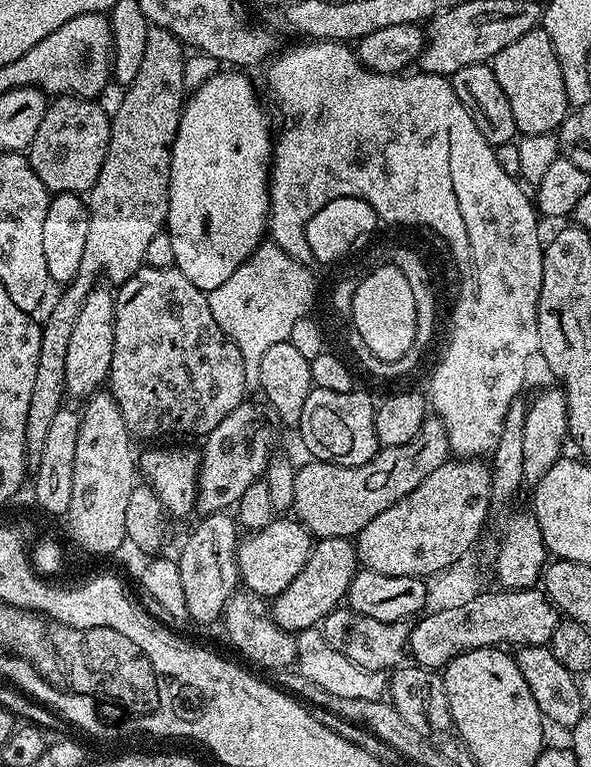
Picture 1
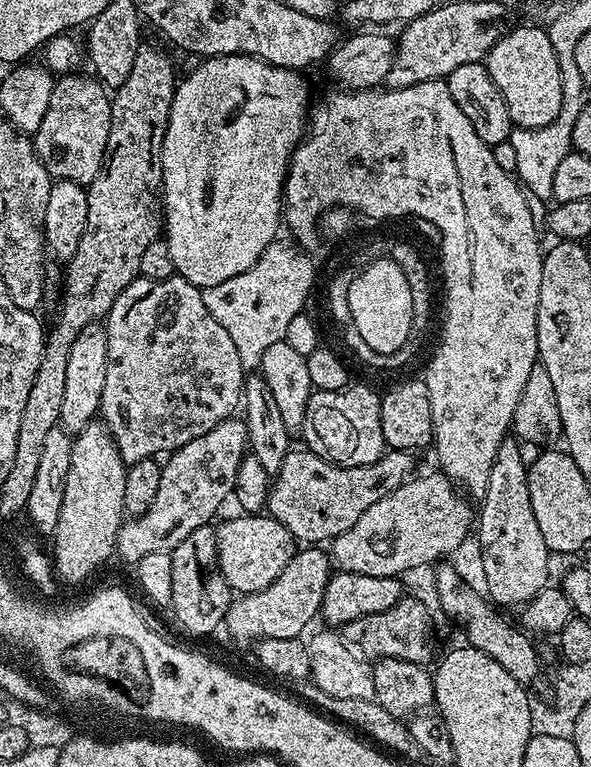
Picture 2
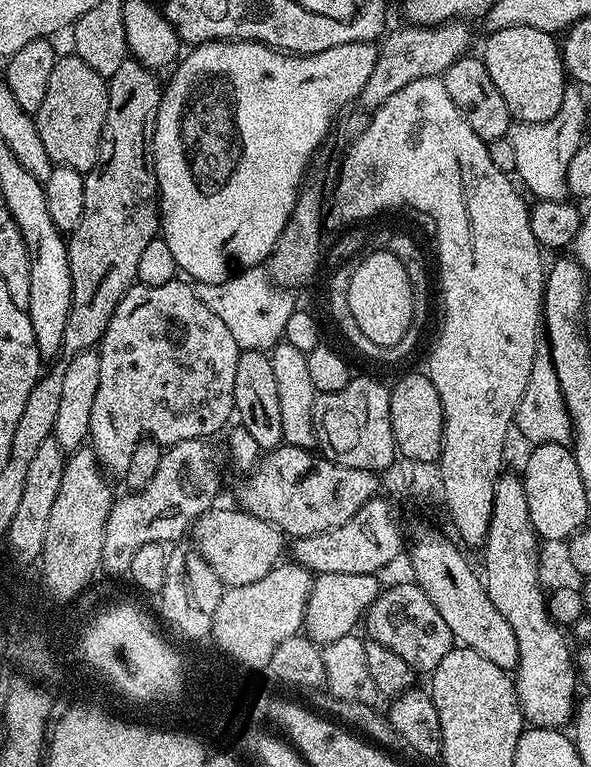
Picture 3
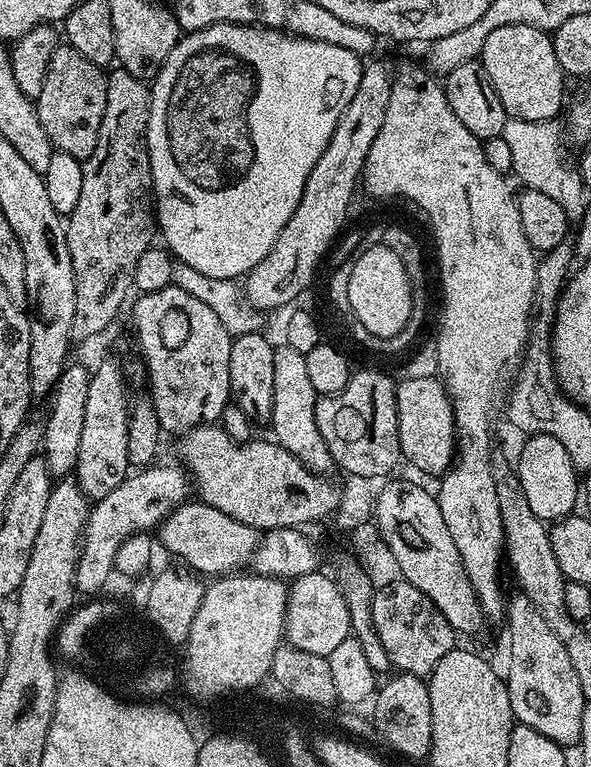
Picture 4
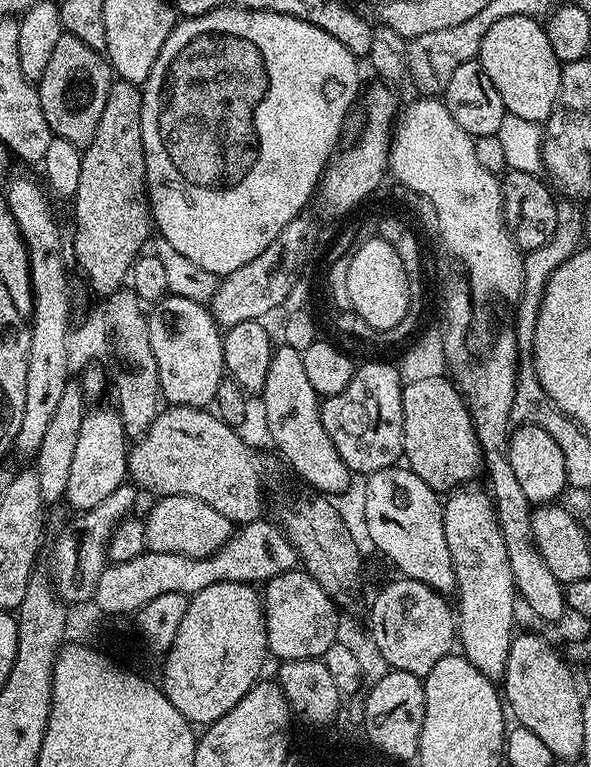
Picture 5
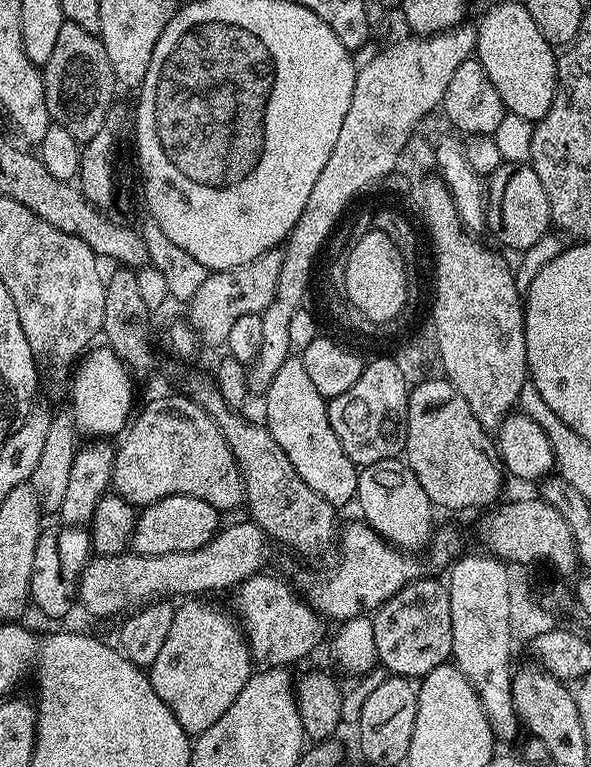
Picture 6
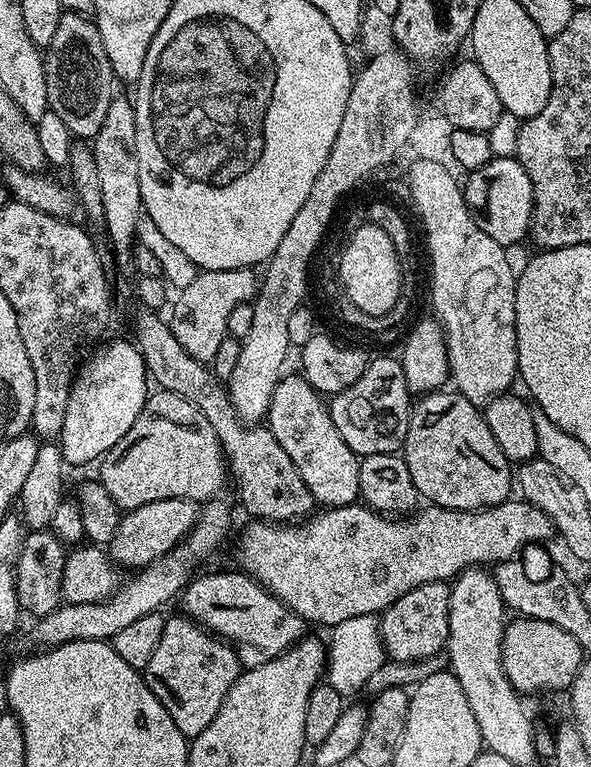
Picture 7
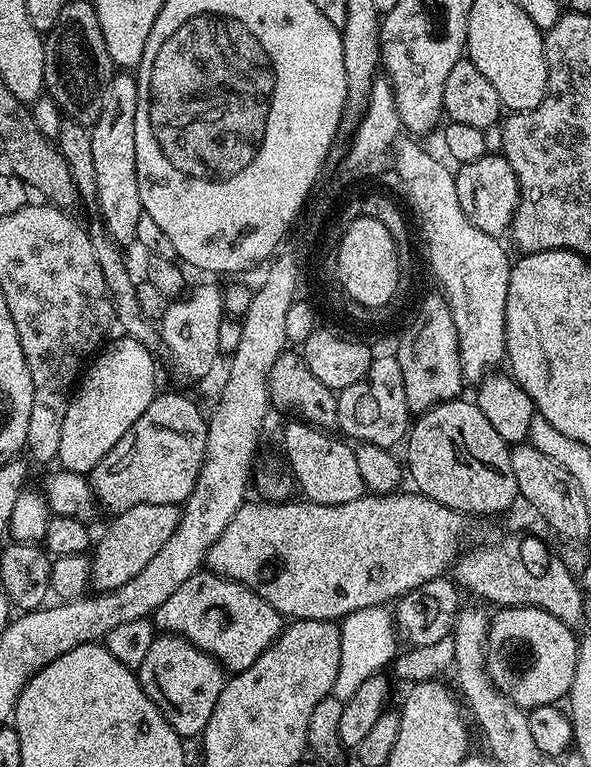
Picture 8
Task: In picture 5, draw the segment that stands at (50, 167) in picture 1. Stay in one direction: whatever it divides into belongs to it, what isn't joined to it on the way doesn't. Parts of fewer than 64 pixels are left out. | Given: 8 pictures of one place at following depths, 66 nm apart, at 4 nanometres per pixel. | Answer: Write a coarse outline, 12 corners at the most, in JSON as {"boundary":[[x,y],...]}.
{"boundary":[[58,38],[38,82],[53,137],[87,146],[113,82],[86,42]]}

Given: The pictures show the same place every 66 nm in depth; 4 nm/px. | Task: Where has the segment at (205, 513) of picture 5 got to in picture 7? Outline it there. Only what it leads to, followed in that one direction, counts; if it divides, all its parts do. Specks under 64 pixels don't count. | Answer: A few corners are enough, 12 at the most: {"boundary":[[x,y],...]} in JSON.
{"boundary":[[166,498],[121,515],[112,563],[141,570],[178,547],[197,505]]}

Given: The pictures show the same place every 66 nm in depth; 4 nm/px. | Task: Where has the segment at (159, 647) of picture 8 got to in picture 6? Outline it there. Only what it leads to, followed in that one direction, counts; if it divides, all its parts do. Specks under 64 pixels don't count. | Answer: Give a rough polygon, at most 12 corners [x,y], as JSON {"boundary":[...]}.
{"boundary":[[188,598],[147,669],[192,738],[254,671],[237,617]]}

